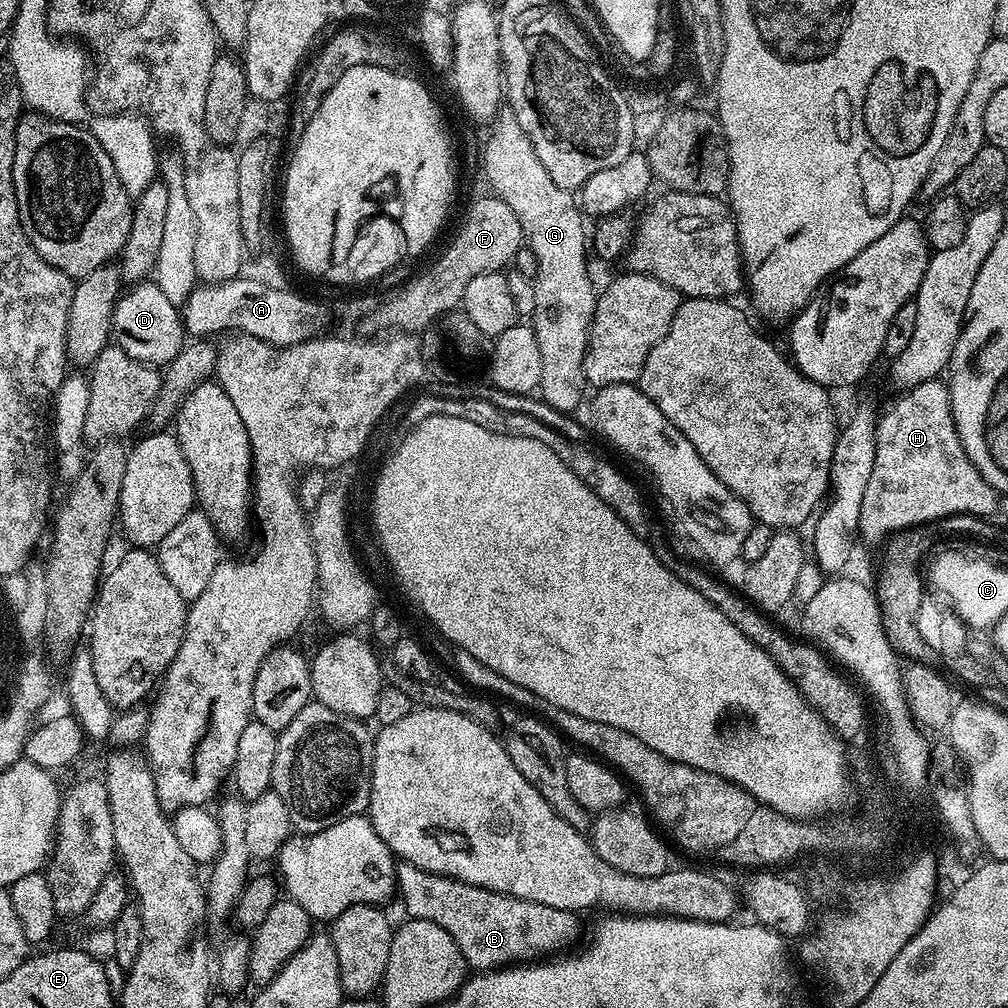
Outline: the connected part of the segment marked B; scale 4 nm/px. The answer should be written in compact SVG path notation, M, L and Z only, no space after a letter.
M397 863L396 887L398 900L400 896L405 910L408 911L407 915L414 920L434 922L446 929L450 938L458 942L458 950L462 950L462 958L468 963L469 969L477 973L506 968L517 962L539 961L549 954L559 953L560 944L572 944L580 936L581 917L577 913L558 910L554 906L542 906L542 902L530 902L501 892L491 892L449 876L423 872L413 864Z

